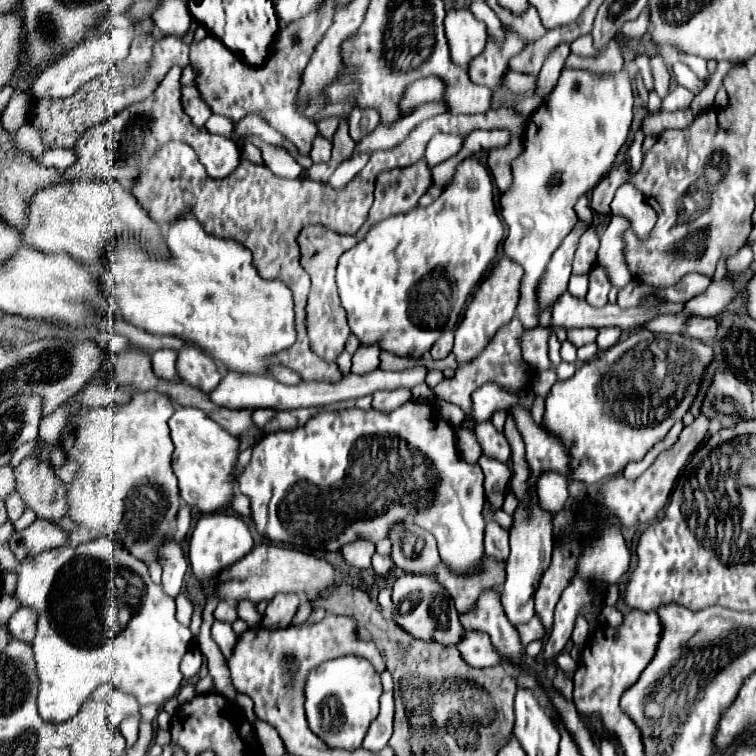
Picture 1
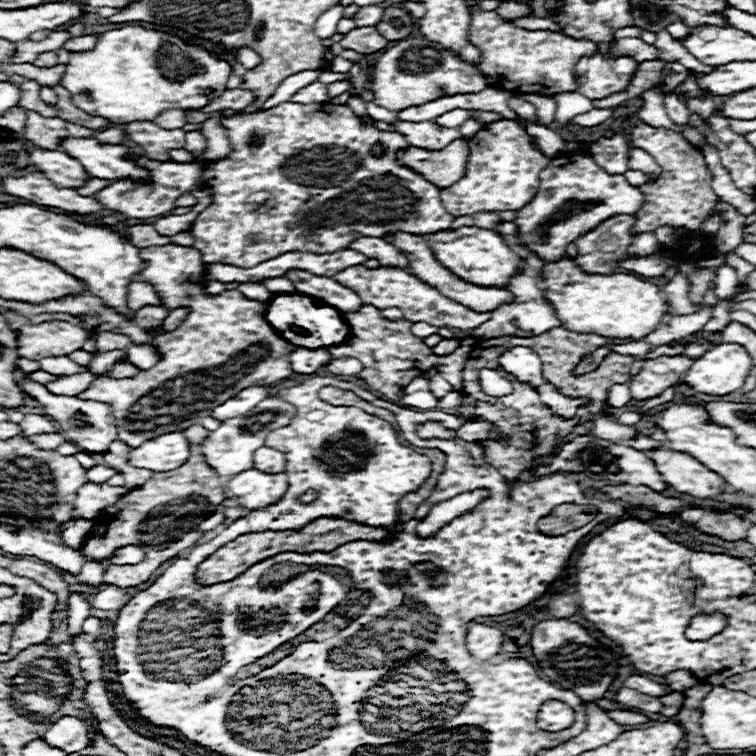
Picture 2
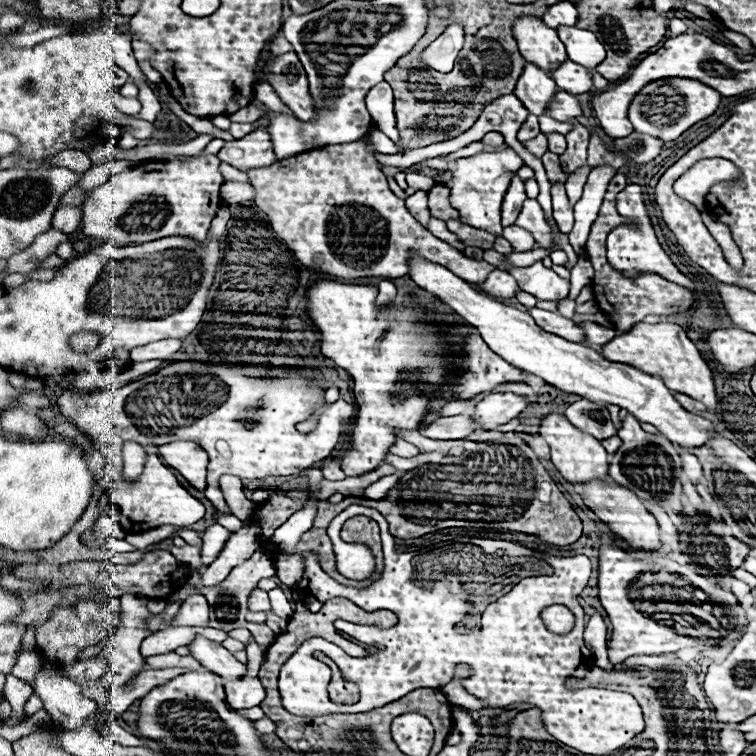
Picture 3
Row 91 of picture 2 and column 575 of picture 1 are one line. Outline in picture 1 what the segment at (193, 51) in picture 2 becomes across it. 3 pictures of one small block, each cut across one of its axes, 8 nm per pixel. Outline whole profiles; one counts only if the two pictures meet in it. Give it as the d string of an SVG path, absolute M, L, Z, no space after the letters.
M566 68L560 74L556 88L550 96L530 114L526 120L526 128L522 134L524 150L512 162L512 186L500 196L500 214L508 226L508 236L504 238L504 254L518 262L524 268L524 276L520 282L520 300L516 314L524 322L524 328L532 328L538 324L534 292L538 286L538 276L542 276L550 256L558 248L558 244L572 232L578 222L574 206L580 196L588 194L602 176L612 168L618 150L626 142L630 124L632 124L632 106L634 106L634 90L632 78L626 68L618 74L602 74L578 68Z

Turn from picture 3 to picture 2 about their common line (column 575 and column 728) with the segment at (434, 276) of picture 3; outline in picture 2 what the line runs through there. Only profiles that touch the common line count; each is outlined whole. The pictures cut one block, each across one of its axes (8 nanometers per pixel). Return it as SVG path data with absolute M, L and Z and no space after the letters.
M716 344L704 352L704 356L694 360L682 382L702 394L726 396L744 386L752 366L752 356L744 346Z

